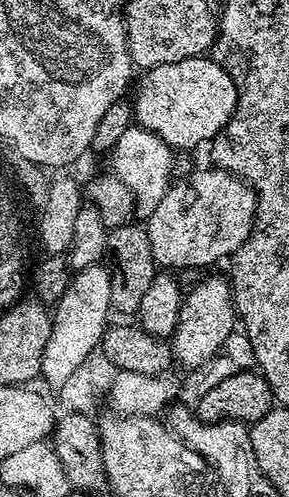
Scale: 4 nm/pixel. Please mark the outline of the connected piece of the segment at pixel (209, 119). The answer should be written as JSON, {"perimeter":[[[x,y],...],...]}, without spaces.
{"perimeter":[[[210,57],[173,61],[169,65],[148,67],[142,72],[139,79],[139,88],[133,98],[133,119],[136,124],[164,139],[172,149],[179,147],[183,151],[191,151],[194,147],[210,144],[226,128],[231,120],[235,106],[239,104],[239,94],[235,88],[233,77],[221,64]]]}

